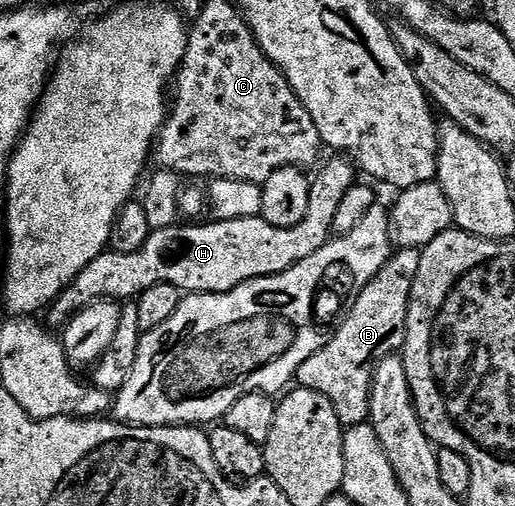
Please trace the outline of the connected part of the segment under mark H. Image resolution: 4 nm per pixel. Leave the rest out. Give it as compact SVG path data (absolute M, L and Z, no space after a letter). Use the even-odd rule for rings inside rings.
M333 155L327 161L320 166L321 174L312 178L307 215L303 215L295 227L275 227L259 216L226 221L214 219L206 225L178 223L167 229L152 230L147 243L143 243L139 251L106 251L91 259L91 263L79 271L77 278L49 306L48 324L64 327L77 312L92 305L94 301L125 303L140 297L143 291L147 291L147 287L155 287L158 283L171 283L185 295L226 293L244 281L270 277L295 267L295 263L303 263L307 255L315 255L315 251L322 249L331 239L335 213L343 203L344 195L351 191L359 177L358 170L348 157Z

